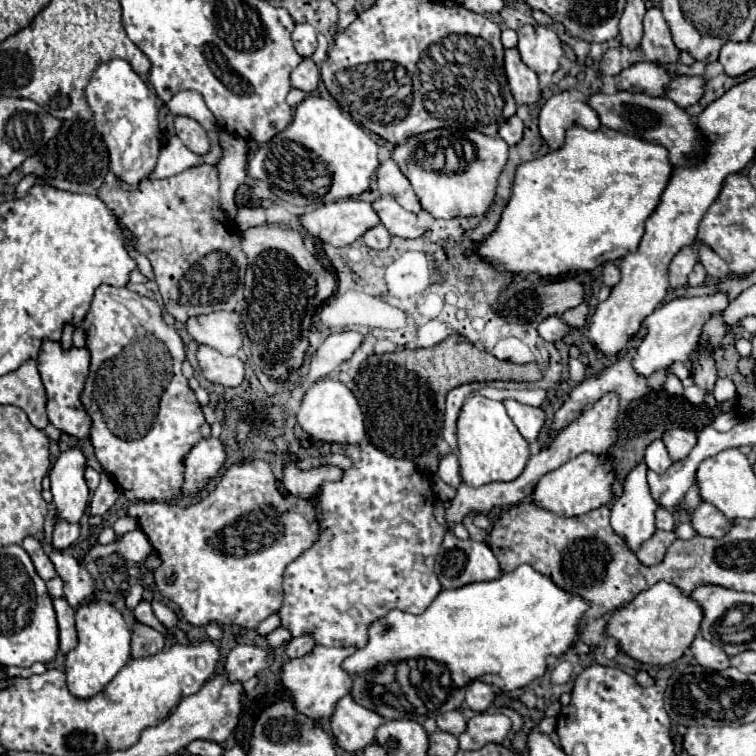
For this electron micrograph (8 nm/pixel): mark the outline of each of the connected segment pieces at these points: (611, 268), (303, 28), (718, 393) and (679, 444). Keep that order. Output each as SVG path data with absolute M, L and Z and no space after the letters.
M606 262L604 270L602 270L602 276L604 276L604 284L612 288L620 280L620 270L618 270L618 266L614 262Z
M296 24L294 32L292 32L292 40L294 40L294 48L300 56L308 58L314 54L314 50L318 48L316 42L316 32L310 24Z
M716 378L716 384L714 384L714 390L712 390L712 396L714 396L718 402L732 400L732 398L736 396L736 388L734 388L732 380L728 380L728 378Z
M672 428L664 432L662 442L666 444L666 450L672 462L678 462L678 460L684 460L696 446L696 432L686 428Z

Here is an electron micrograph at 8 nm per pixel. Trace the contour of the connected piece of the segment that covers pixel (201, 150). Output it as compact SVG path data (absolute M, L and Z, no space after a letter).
M176 116L174 120L176 134L182 138L182 142L196 154L208 154L210 152L210 138L206 130L192 118L188 116Z

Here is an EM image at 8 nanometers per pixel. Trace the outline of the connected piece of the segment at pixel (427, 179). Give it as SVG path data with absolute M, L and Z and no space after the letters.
M440 128L420 136L408 138L406 144L396 146L392 152L394 162L400 166L402 174L410 180L422 208L430 212L434 218L456 218L456 216L482 216L490 204L494 202L498 176L502 174L508 160L508 144L500 136L484 136L476 130L452 130Z

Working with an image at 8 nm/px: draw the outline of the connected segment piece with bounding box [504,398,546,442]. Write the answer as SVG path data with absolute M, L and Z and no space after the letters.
M504 400L506 412L512 418L512 422L516 424L516 428L520 430L520 434L528 440L528 442L536 442L540 428L544 426L544 412L540 408L516 402L516 400Z

